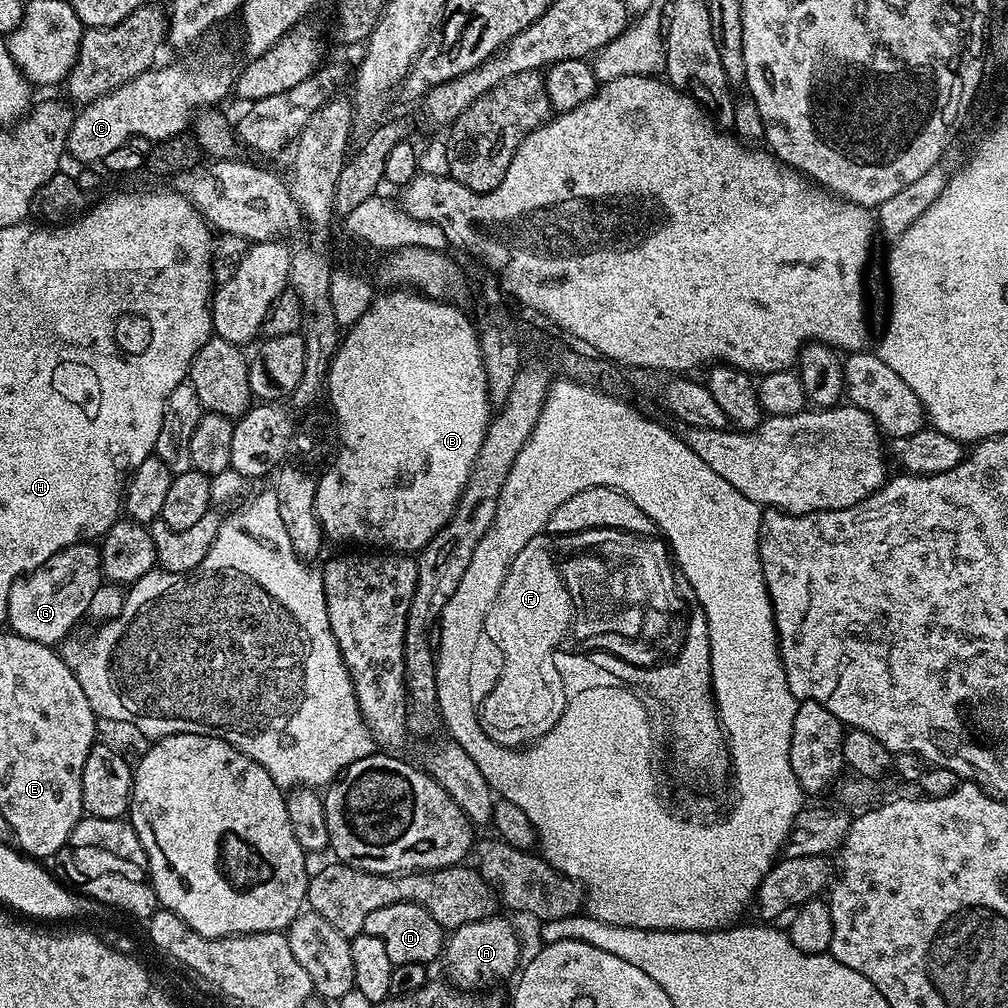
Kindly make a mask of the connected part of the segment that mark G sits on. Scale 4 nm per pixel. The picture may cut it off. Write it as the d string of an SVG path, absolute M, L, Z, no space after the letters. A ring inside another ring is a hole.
M95 543L71 544L46 561L38 570L14 582L8 599L7 627L16 635L49 646L59 640L88 615L90 598L102 582L100 550Z

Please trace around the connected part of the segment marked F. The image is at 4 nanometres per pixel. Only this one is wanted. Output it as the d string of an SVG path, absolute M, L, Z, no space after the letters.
M544 534L535 536L526 542L526 546L522 546L522 550L518 550L502 582L500 593L484 619L485 632L504 656L504 665L497 684L479 701L480 725L484 733L503 748L519 749L539 740L555 726L558 718L562 718L570 699L569 689L557 681L555 672L552 672L551 665L548 664L548 648L556 643L568 620L568 600L565 600L567 592L562 587L564 576L552 565L552 552L548 549L547 539L549 537Z

